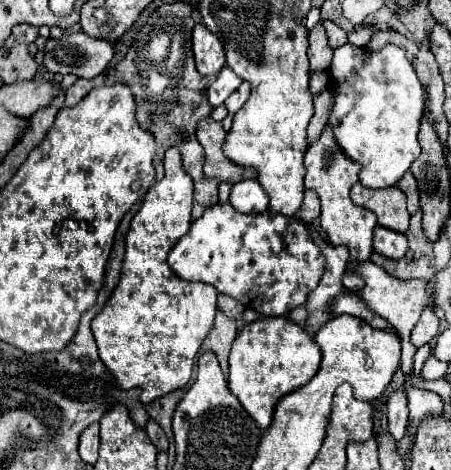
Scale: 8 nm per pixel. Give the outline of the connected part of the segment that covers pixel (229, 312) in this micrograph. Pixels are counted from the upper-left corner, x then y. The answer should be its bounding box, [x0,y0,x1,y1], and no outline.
[217,295,245,319]

